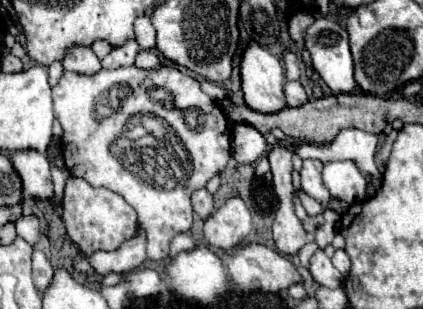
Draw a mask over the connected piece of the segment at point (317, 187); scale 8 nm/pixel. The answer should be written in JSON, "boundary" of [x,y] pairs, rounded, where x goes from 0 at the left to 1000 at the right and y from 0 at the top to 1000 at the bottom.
{"boundary":[[[719,518],[714,550],[709,550],[714,615],[723,628],[733,628],[738,641],[757,647],[757,654],[771,654],[790,686],[809,693],[823,673],[823,660],[818,654],[804,654],[804,647],[790,647],[780,634],[780,621],[766,608],[766,595],[757,583],[757,550],[761,550],[761,524],[757,518]]]}

